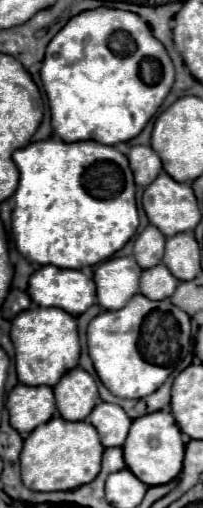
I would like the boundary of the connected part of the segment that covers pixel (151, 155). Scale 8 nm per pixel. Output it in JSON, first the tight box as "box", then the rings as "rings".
{"box":[127,145,161,187],"rings":[[[147,145],[131,147],[127,159],[129,159],[129,165],[133,169],[137,185],[147,187],[161,173],[161,159],[159,159],[159,155]]]}

